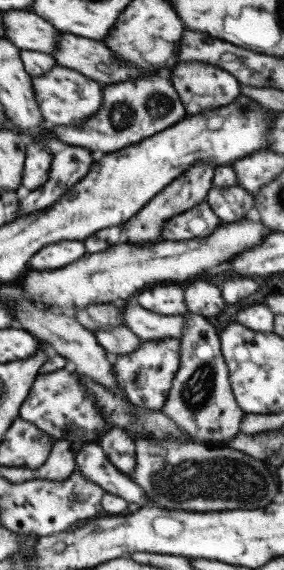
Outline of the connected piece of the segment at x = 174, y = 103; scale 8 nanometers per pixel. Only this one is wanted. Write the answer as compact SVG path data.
M144 76L136 80L112 83L104 87L102 92L104 95L102 108L86 122L78 126L74 124L72 127L51 125L47 122L44 124L49 134L56 141L60 141L60 146L75 145L91 152L99 150L102 153L112 153L145 140L149 134L156 135L158 132L163 132L188 116L171 80L160 76L150 78Z

